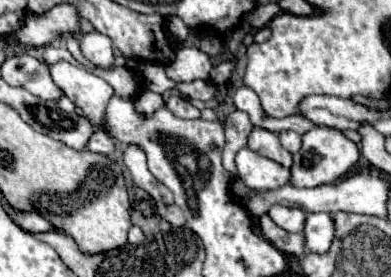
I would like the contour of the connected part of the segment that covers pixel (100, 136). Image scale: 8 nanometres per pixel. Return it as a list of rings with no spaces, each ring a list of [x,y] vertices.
[[[93,132],[87,144],[87,150],[97,152],[97,154],[109,154],[113,152],[113,140],[105,132]]]

